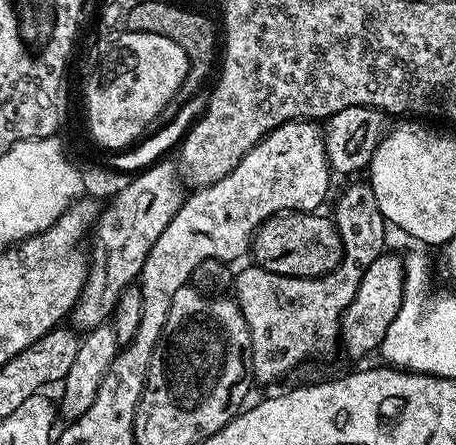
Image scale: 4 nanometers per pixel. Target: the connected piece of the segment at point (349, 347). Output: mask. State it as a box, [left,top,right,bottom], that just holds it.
[340,252,404,358]

